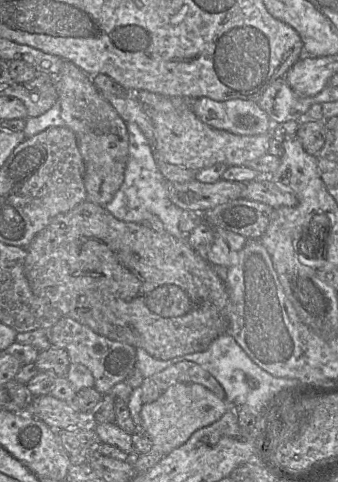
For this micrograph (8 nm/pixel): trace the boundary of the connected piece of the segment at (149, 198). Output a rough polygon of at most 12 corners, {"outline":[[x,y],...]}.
{"outline":[[128,122],[124,181],[104,208],[115,218],[144,223],[146,213],[166,232],[184,210],[168,197],[169,182],[151,143]]}

